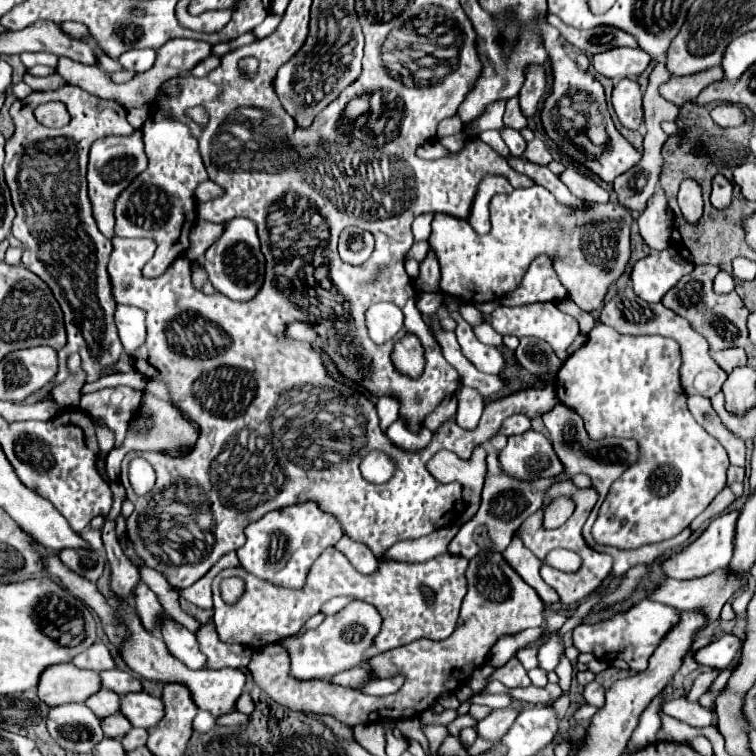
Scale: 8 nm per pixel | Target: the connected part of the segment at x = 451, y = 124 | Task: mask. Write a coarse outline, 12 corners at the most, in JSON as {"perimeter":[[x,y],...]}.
{"perimeter":[[457,115],[439,123],[437,137],[453,135],[463,129]]}

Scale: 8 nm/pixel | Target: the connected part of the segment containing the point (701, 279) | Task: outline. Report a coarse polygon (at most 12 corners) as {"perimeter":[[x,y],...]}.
{"perimeter":[[697,265],[661,303],[713,351],[747,345],[747,307]]}

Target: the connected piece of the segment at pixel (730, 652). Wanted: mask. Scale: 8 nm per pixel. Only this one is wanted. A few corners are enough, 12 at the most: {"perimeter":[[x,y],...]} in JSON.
{"perimeter":[[723,635],[699,649],[697,663],[725,669],[741,651],[735,635]]}

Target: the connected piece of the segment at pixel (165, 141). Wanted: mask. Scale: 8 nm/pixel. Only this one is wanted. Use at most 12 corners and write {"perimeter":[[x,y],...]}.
{"perimeter":[[171,111],[143,125],[149,167],[117,197],[115,235],[157,241],[145,277],[189,247],[209,177]]}

